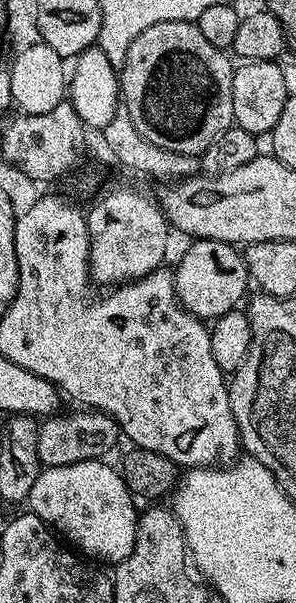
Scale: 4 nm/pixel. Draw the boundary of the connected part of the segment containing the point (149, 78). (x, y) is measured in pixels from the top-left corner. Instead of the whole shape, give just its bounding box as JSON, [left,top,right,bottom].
[118,22,234,157]

